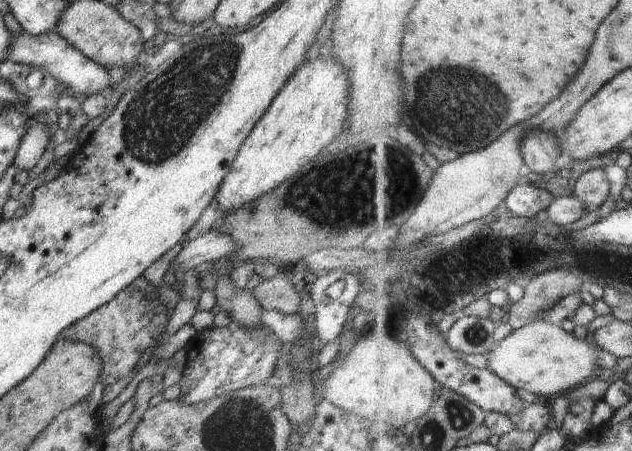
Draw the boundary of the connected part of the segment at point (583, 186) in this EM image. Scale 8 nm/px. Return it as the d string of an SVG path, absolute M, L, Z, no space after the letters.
M607 167L585 172L577 181L575 196L586 203L589 212L598 211L599 207L603 207L612 196Z

